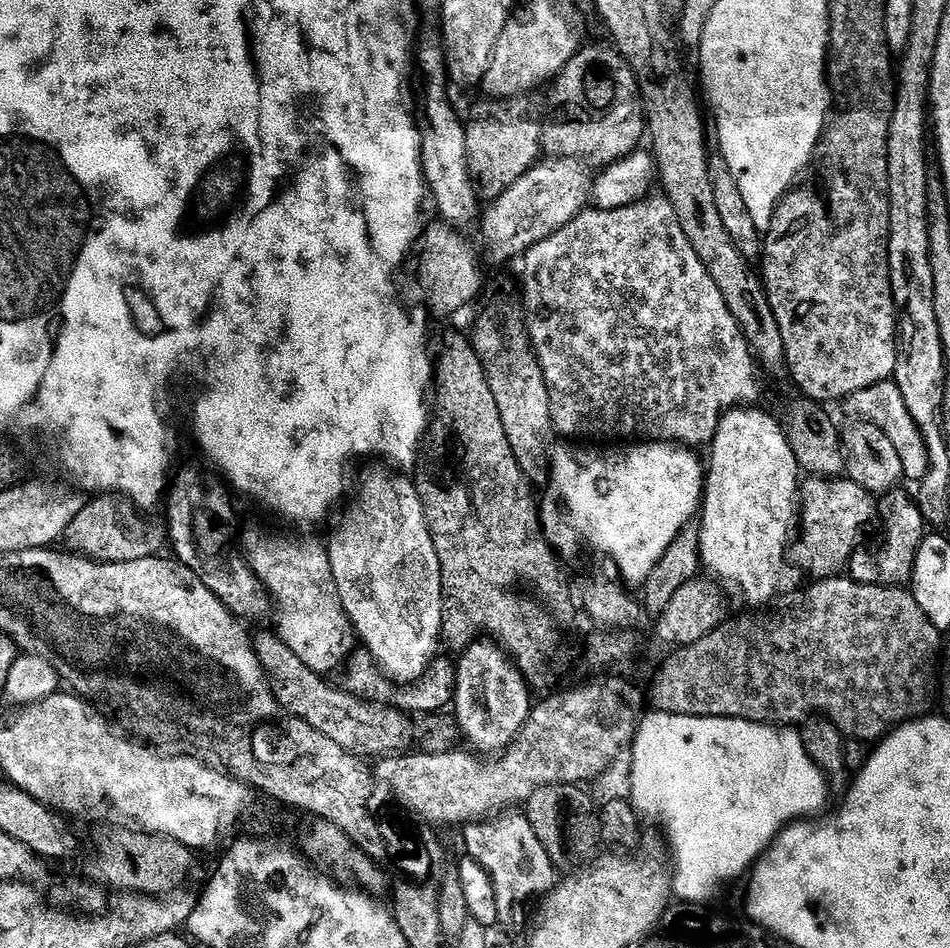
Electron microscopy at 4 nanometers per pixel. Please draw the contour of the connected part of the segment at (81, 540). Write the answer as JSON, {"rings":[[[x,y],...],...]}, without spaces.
{"rings":[[[99,493],[90,499],[88,504],[77,509],[62,537],[77,553],[99,562],[122,563],[159,555],[163,551],[168,542],[166,526],[164,528],[156,520],[132,522],[126,526],[117,507],[119,499],[113,493]]]}

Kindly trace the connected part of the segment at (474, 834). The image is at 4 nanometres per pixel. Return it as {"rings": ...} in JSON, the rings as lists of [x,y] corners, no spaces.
{"rings":[[[502,812],[498,815],[475,821],[463,827],[464,846],[467,857],[480,863],[493,885],[499,925],[514,928],[524,916],[524,904],[536,897],[543,897],[557,887],[555,861],[542,842],[532,833],[527,817],[523,814]]]}

